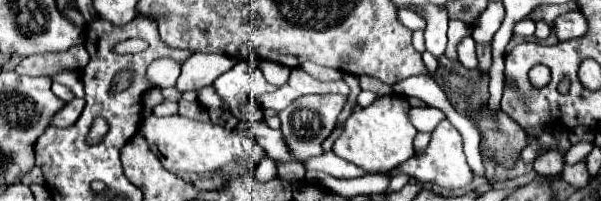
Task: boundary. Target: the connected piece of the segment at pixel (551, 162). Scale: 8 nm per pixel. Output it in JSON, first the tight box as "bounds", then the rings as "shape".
{"bounds":[533,151,564,175],"shape":[[[548,151],[550,155],[541,155],[533,164],[534,170],[539,175],[558,175],[564,169],[562,163],[562,153],[558,151]]]}

